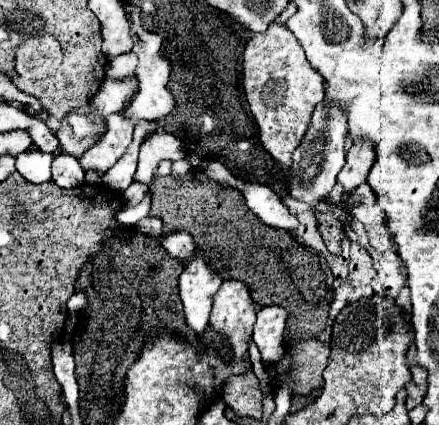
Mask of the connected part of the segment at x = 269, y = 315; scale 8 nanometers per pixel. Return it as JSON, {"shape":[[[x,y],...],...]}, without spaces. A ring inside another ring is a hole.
{"shape":[[[267,305],[257,311],[257,321],[253,325],[253,341],[261,351],[261,361],[265,367],[275,365],[285,353],[285,327],[289,313],[279,305]]]}

